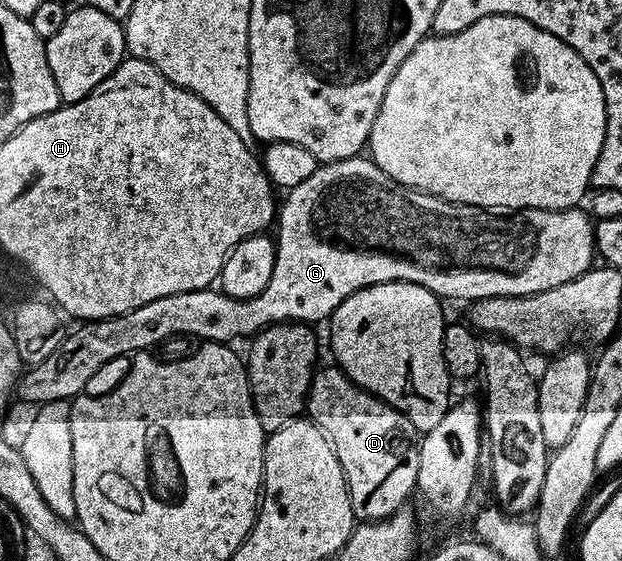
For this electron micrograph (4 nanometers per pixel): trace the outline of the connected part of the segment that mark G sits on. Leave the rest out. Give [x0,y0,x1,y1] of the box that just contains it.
[17,157,596,405]

